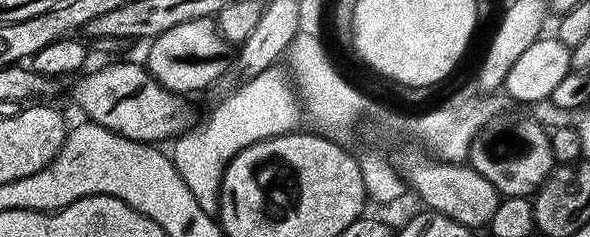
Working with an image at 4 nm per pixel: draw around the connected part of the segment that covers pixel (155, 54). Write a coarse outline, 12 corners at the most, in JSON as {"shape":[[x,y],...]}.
{"shape":[[213,17],[170,26],[147,45],[148,73],[177,94],[230,68]]}

